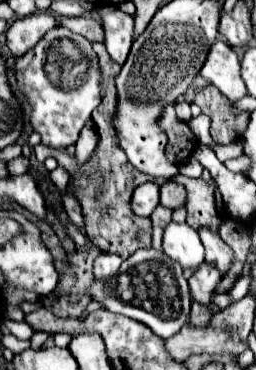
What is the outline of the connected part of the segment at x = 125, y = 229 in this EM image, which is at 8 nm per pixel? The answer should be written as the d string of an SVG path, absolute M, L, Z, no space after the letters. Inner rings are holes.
M93 44L93 50L97 52L99 60L99 68L101 68L101 92L103 92L103 100L99 104L99 108L91 114L95 126L99 128L99 144L91 156L91 162L87 162L83 166L83 174L81 170L77 170L75 166L75 156L69 156L63 148L59 150L47 150L43 144L37 144L35 156L37 160L45 160L47 156L53 156L59 166L67 168L69 174L75 178L75 188L77 188L77 200L81 202L83 208L83 218L85 218L85 232L87 238L101 250L101 252L111 252L121 256L123 260L129 258L135 250L139 248L149 248L151 246L151 220L149 218L139 218L131 212L129 208L129 200L133 190L141 184L147 182L147 176L139 176L139 172L135 168L131 168L131 164L127 162L127 156L121 152L121 148L117 146L117 134L113 128L113 112L115 112L115 104L117 104L117 94L115 94L115 76L119 74L121 66L115 64L109 56L109 52L105 50L103 44Z

